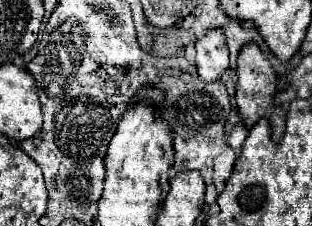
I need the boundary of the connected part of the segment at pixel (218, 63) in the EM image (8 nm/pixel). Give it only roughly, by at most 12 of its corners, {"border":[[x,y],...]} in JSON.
{"border":[[221,29],[195,41],[197,73],[217,81],[229,67]]}

